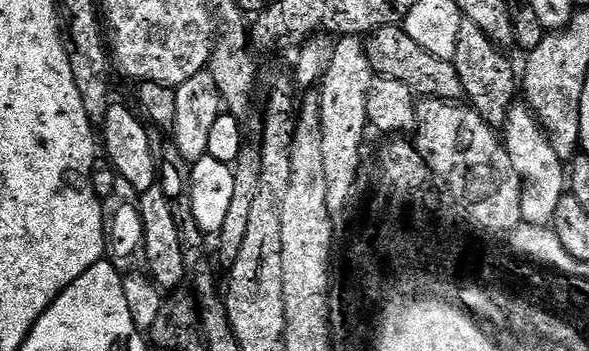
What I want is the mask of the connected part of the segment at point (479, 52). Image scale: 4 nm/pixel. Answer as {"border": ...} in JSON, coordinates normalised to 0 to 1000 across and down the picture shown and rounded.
{"border":[[[813,91],[798,94],[786,108],[772,157],[772,191],[800,308],[837,368],[849,373],[861,359],[862,325],[871,319],[869,285],[879,276],[879,208],[869,199],[868,179],[852,154],[840,151],[849,145],[839,137],[837,120]]]}

